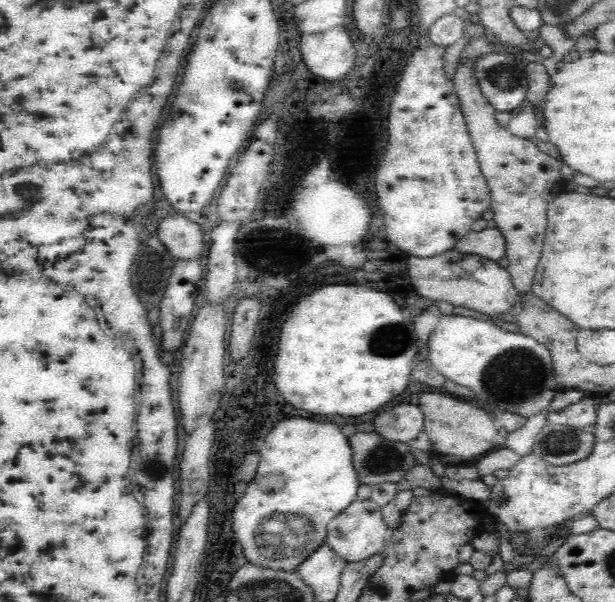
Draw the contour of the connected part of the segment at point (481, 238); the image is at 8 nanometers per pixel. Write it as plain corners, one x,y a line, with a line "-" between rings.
497,228
471,231
454,244
461,252
475,253
479,256
499,261
506,256
507,241
505,235

